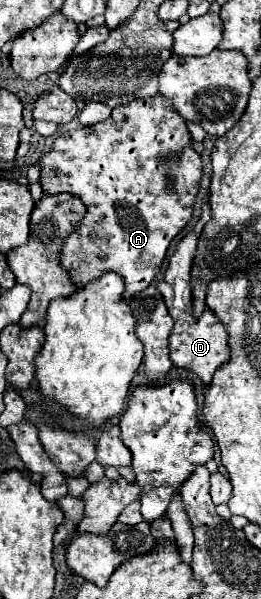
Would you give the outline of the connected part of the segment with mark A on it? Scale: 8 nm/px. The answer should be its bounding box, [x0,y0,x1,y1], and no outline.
[37,95,201,299]

